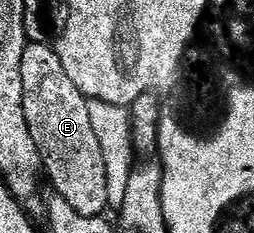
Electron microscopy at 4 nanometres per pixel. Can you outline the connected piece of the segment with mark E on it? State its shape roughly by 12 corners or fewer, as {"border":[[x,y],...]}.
{"border":[[55,46],[22,53],[43,174],[82,217],[109,210],[88,100]]}

